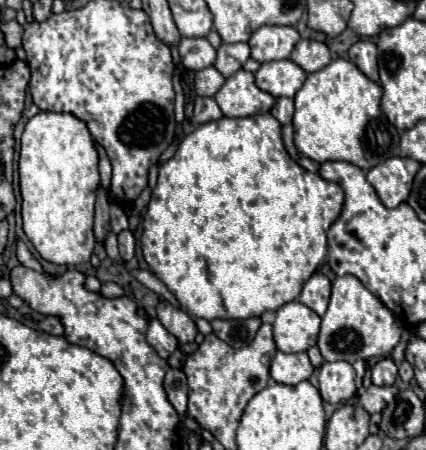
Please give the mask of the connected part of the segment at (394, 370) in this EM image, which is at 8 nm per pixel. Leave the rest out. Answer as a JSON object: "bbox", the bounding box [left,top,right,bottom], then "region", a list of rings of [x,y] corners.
{"bbox":[372,359,398,385],"region":[[[380,359],[374,367],[372,367],[372,383],[374,385],[394,385],[394,379],[398,375],[398,367],[392,359]]]}

